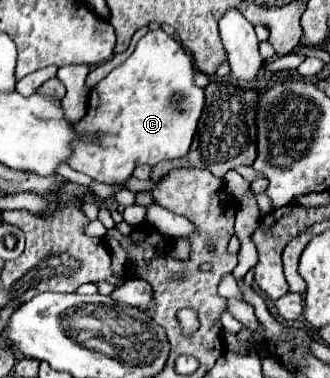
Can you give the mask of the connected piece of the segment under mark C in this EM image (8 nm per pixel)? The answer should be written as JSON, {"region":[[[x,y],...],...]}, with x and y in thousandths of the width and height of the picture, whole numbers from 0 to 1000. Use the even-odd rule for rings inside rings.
{"region":[[[452,82],[403,146],[276,235],[264,304],[233,341],[306,352],[306,373],[288,389],[233,384],[203,434],[300,484],[355,489],[385,479],[421,437],[548,421],[573,405],[615,283],[621,246],[591,225],[585,151],[500,82]]]}

